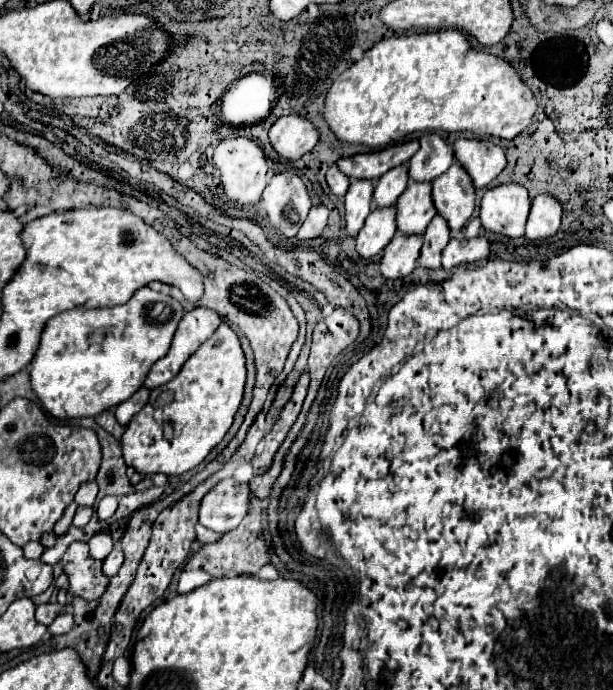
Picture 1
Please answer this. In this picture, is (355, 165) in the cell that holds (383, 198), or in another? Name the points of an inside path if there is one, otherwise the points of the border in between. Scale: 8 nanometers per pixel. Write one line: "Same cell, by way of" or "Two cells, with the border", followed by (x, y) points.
Two cells, with the border (374, 182), (378, 181), (378, 178), (381, 178), (383, 175), (386, 175), (386, 172), (389, 172), (392, 168), (409, 163)

